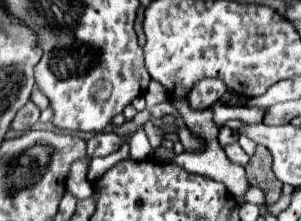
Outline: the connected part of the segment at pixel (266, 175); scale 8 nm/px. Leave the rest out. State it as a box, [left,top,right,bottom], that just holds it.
[245,145,281,203]

